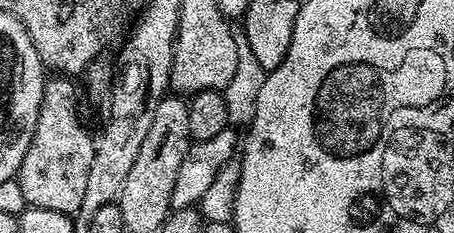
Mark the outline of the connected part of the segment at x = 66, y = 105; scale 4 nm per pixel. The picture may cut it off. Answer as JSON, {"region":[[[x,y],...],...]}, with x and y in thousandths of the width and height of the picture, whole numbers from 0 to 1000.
{"region":[[[121,322],[112,335],[97,343],[95,352],[95,421],[90,425],[90,476],[81,494],[81,545],[73,562],[73,597],[64,614],[64,648],[55,648],[55,682],[46,682],[46,717],[42,721],[37,768],[46,785],[46,824],[55,833],[62,884],[73,893],[108,893],[112,906],[130,906],[150,923],[165,923],[181,901],[183,858],[187,854],[187,798],[196,768],[196,717],[205,717],[205,648],[209,644],[209,588],[205,571],[183,541],[183,519],[174,506],[174,416],[178,433],[178,399],[165,386],[165,365],[154,326],[148,322]]]}

